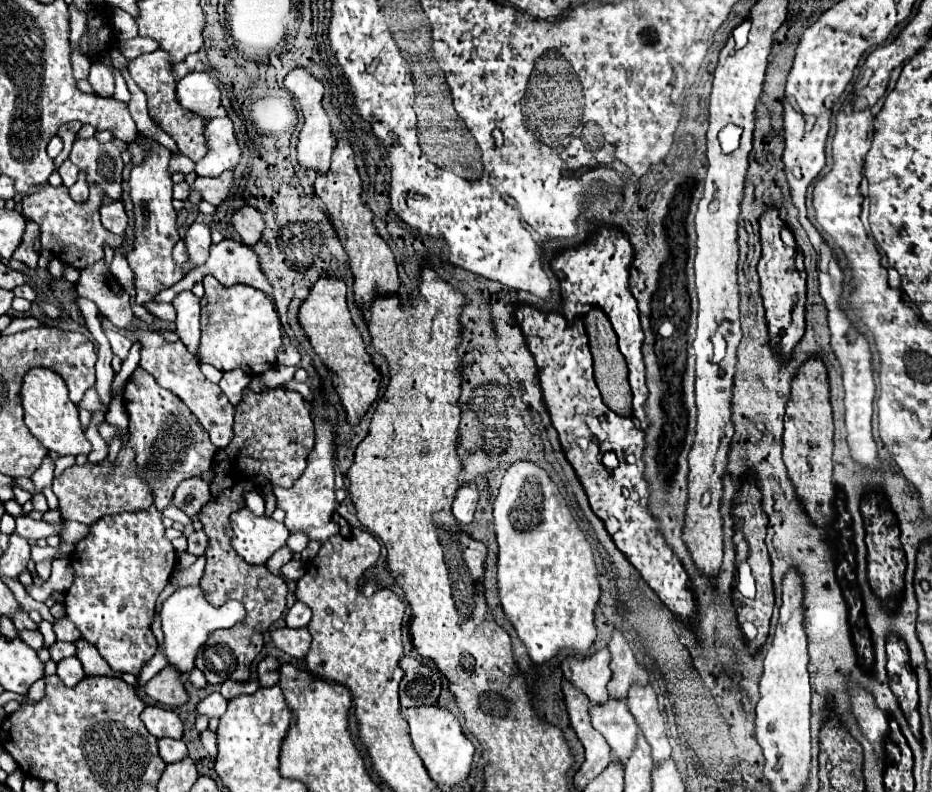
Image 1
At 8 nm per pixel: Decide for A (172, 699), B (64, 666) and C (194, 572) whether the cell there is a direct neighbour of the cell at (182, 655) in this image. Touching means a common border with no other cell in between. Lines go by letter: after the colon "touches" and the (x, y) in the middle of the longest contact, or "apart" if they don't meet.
A: touches (177, 669)
B: apart
C: touches (174, 592)

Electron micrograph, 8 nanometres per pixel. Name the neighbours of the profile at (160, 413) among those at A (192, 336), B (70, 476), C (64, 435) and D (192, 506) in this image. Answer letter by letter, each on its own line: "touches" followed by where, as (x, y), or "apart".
A: apart
B: touches (137, 466)
C: apart
D: touches (180, 483)

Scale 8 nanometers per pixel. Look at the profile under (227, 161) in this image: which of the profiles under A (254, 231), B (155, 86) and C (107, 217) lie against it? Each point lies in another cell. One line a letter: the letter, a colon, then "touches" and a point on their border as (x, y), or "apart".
A: apart
B: touches (207, 142)
C: apart

